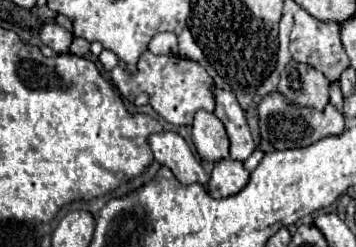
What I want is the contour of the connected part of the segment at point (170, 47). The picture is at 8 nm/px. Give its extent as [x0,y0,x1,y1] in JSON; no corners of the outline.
[148,33,178,55]

